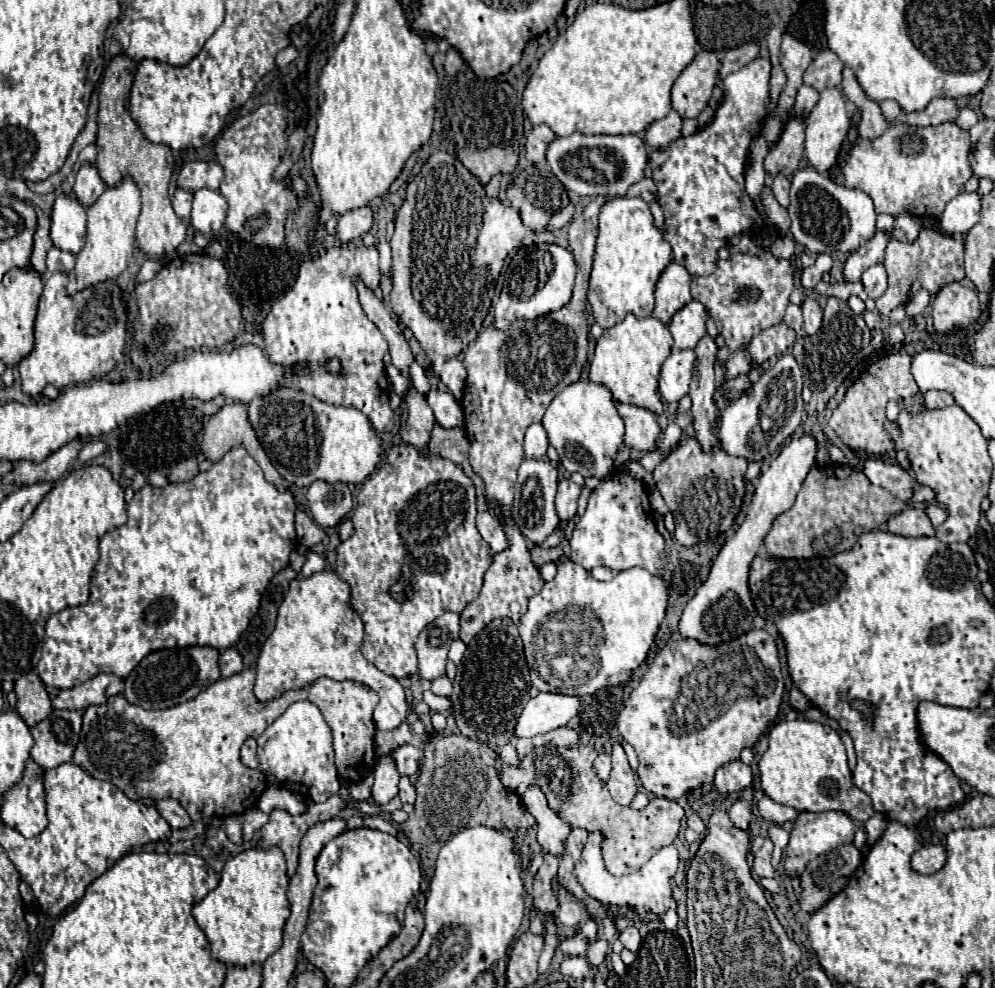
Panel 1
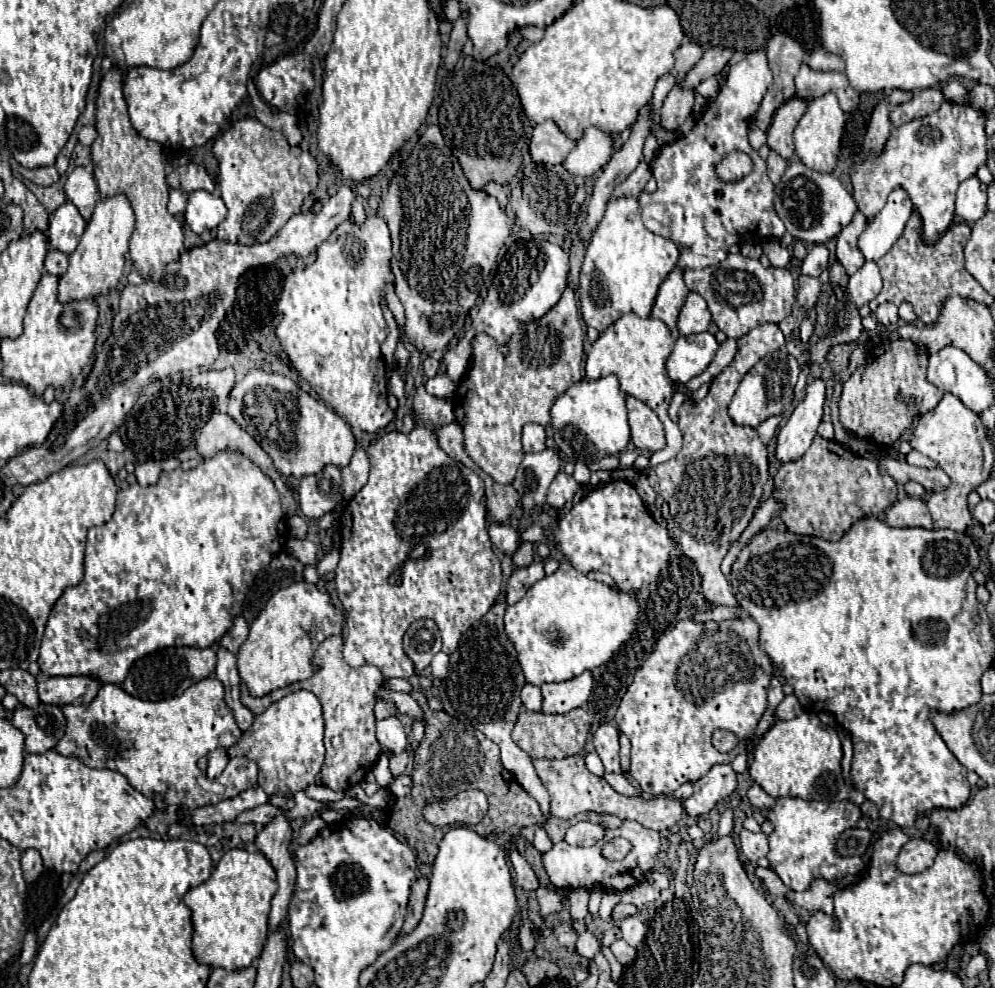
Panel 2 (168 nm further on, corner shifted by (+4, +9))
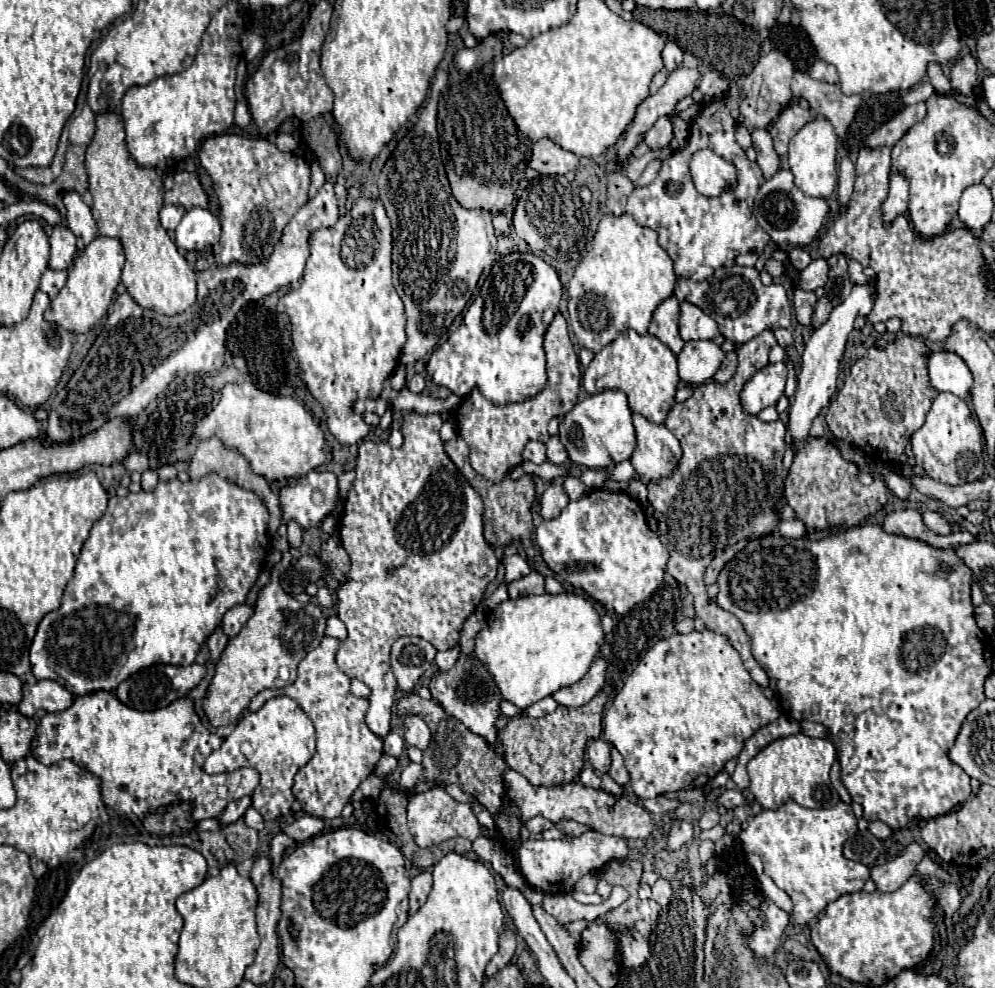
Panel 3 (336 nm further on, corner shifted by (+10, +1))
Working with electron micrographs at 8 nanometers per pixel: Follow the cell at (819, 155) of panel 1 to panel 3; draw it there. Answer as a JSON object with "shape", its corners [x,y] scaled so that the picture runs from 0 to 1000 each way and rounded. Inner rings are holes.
{"shape":[[[819,118],[793,143],[793,169],[799,177],[799,187],[813,199],[831,201],[841,189],[841,137],[837,127],[827,118]]]}

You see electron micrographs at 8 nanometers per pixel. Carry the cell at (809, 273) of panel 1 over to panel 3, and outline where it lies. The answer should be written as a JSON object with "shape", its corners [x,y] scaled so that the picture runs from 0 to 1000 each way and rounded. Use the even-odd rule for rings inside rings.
{"shape":[[[821,260],[821,262],[817,262],[817,264],[805,274],[803,290],[809,293],[809,295],[819,295],[821,290],[827,290],[829,284],[831,284],[831,276],[833,276],[831,262]]]}

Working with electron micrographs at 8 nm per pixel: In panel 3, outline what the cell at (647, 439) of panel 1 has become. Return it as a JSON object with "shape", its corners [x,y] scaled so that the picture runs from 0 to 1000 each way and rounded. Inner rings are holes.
{"shape":[[[636,420],[640,436],[640,452],[634,469],[646,489],[674,483],[686,461],[680,442],[666,430],[650,426],[646,420]]]}

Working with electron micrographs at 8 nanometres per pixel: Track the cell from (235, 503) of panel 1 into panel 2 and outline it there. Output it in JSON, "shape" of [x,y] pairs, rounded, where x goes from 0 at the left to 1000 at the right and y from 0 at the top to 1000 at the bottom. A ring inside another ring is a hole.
{"shape":[[[226,454],[224,459],[218,459],[212,465],[206,465],[204,469],[200,469],[198,473],[186,477],[186,475],[176,475],[176,477],[164,477],[160,487],[156,491],[130,491],[128,495],[120,497],[118,503],[118,515],[112,523],[112,527],[108,527],[102,533],[91,533],[89,541],[87,541],[87,556],[85,556],[85,584],[77,594],[69,594],[53,612],[47,635],[45,635],[45,645],[41,651],[41,659],[39,659],[39,675],[43,679],[43,683],[47,685],[55,685],[55,683],[93,683],[97,685],[102,691],[122,691],[132,675],[134,669],[138,669],[140,665],[156,659],[156,657],[164,657],[164,655],[182,655],[182,653],[190,653],[190,655],[212,655],[216,653],[226,641],[228,637],[232,637],[234,627],[242,620],[242,612],[246,608],[246,602],[256,586],[256,582],[268,574],[274,566],[274,562],[282,560],[286,556],[288,550],[288,523],[282,515],[282,503],[272,487],[272,483],[268,483],[252,465],[244,463],[244,459],[236,456],[236,454]]]}

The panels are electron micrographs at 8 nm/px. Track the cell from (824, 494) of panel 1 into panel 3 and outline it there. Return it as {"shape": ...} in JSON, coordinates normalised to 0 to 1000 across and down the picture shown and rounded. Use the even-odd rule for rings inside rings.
{"shape":[[[825,442],[813,444],[801,454],[789,487],[789,505],[809,531],[819,537],[833,537],[837,533],[859,533],[871,521],[887,515],[891,493],[881,479],[865,479],[859,469],[845,463],[833,444]]]}

